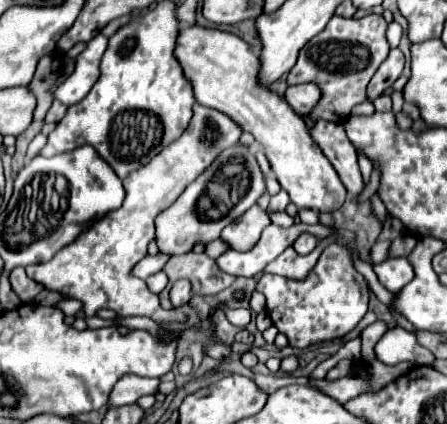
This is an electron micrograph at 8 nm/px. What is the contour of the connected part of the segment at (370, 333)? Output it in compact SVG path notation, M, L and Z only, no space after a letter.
M375 321L375 323L366 327L360 337L362 340L362 351L361 356L363 359L366 359L366 362L377 361L375 357L375 343L383 337L383 333L387 331L387 323L385 321Z

